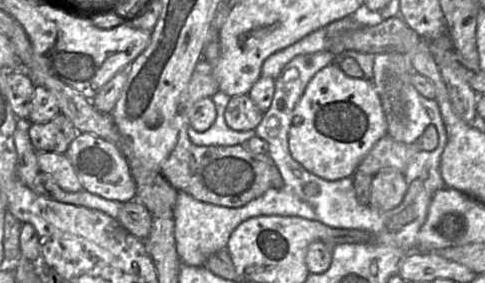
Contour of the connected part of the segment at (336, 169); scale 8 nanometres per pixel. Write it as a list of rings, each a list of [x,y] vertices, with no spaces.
[[[338,63],[315,74],[293,112],[289,130],[292,157],[307,171],[328,180],[352,177],[373,146],[387,135],[388,123],[372,80],[346,75]]]

